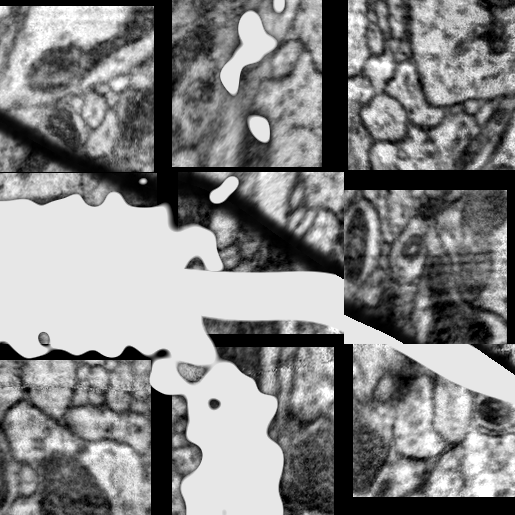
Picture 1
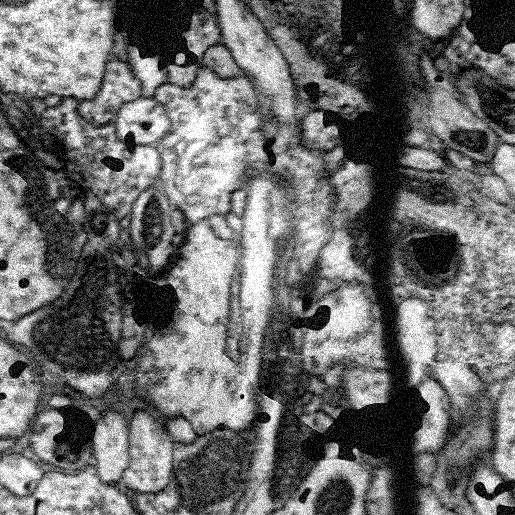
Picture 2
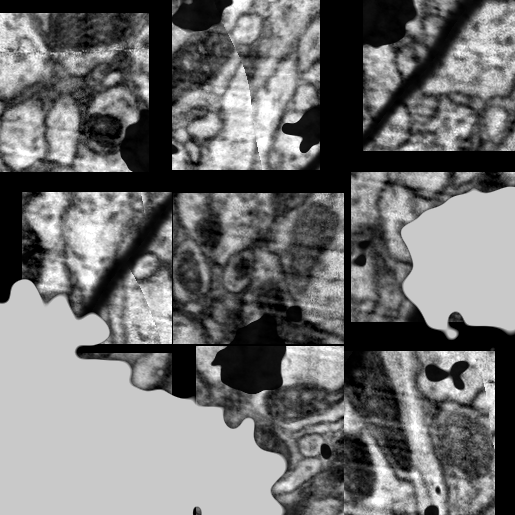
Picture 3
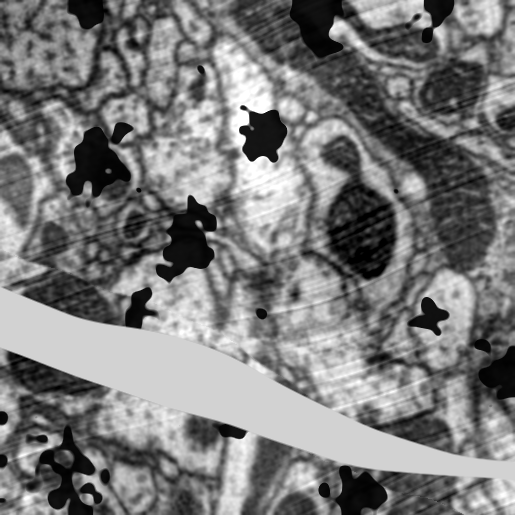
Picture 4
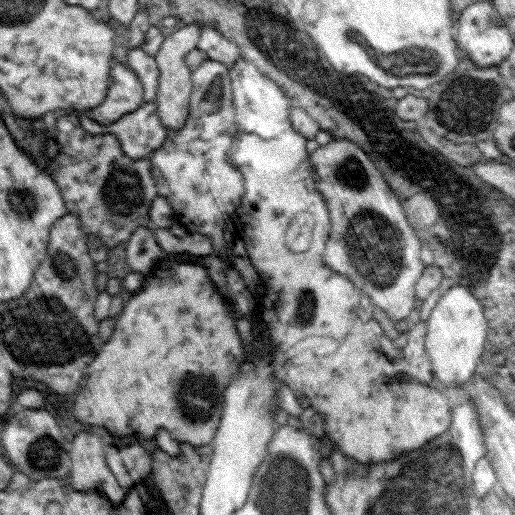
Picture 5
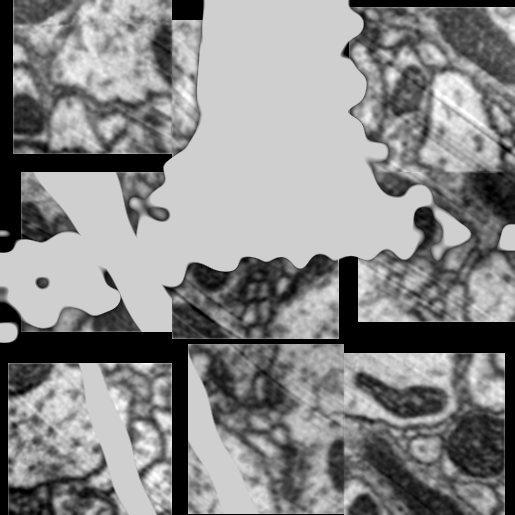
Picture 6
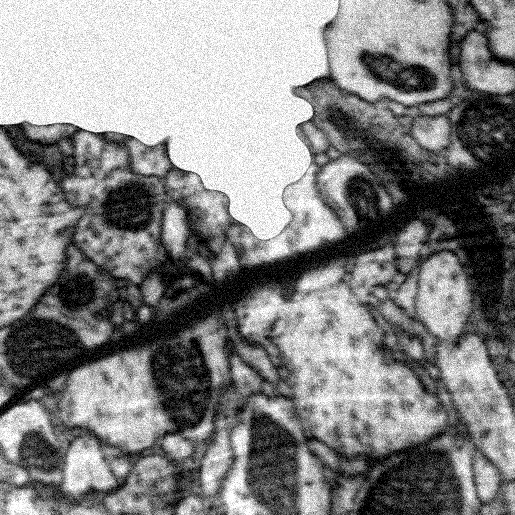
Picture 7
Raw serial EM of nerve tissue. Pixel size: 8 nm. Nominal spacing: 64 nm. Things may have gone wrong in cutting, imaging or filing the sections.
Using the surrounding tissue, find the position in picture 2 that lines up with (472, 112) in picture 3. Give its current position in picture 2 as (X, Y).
(48, 114)

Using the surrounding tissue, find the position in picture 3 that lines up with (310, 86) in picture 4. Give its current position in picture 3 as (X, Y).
(184, 101)

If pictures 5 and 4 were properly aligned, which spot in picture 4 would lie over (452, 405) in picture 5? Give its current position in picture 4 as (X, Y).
(441, 385)

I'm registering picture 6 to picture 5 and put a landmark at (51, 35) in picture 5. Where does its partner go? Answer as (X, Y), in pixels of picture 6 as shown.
(50, 402)

